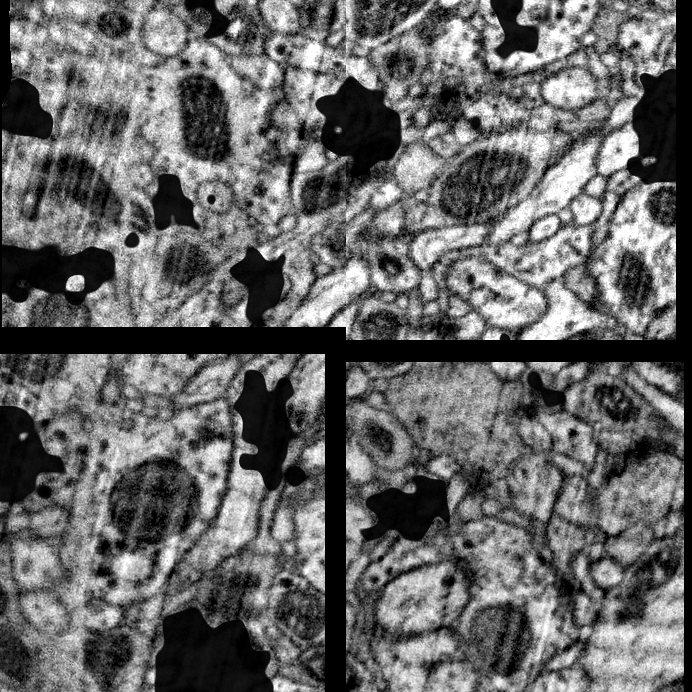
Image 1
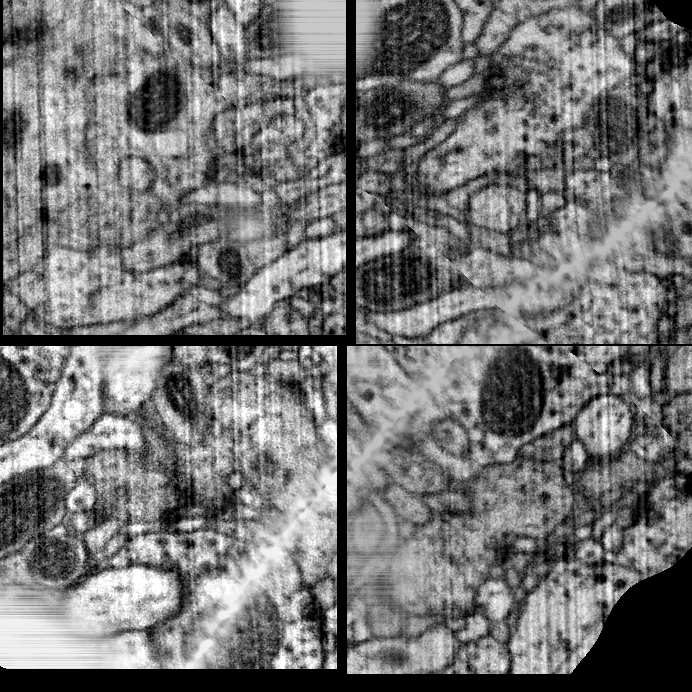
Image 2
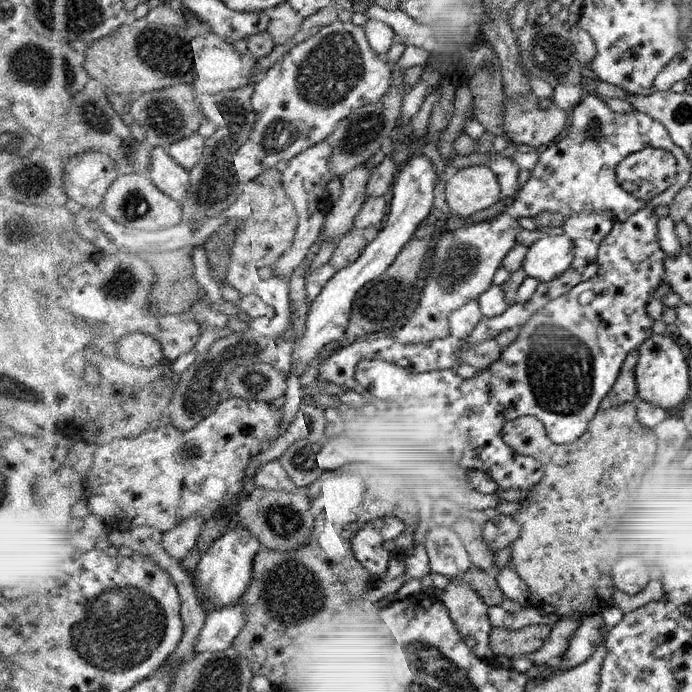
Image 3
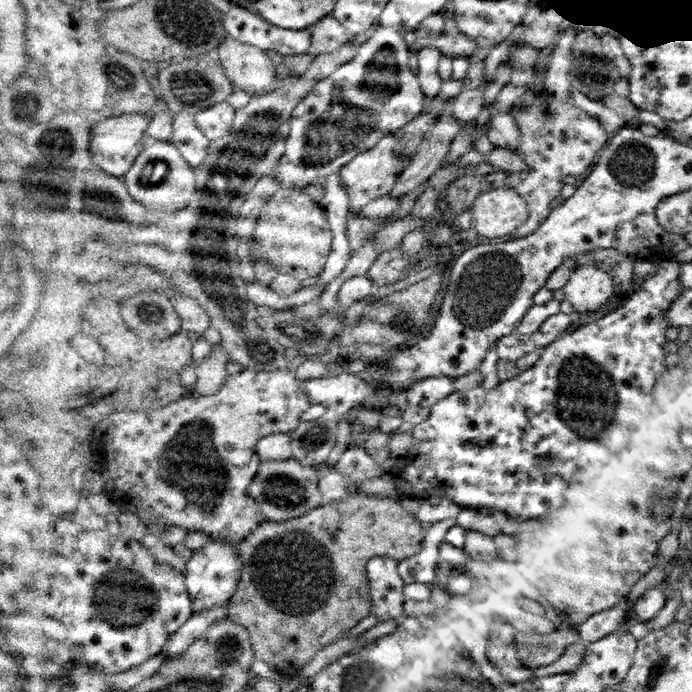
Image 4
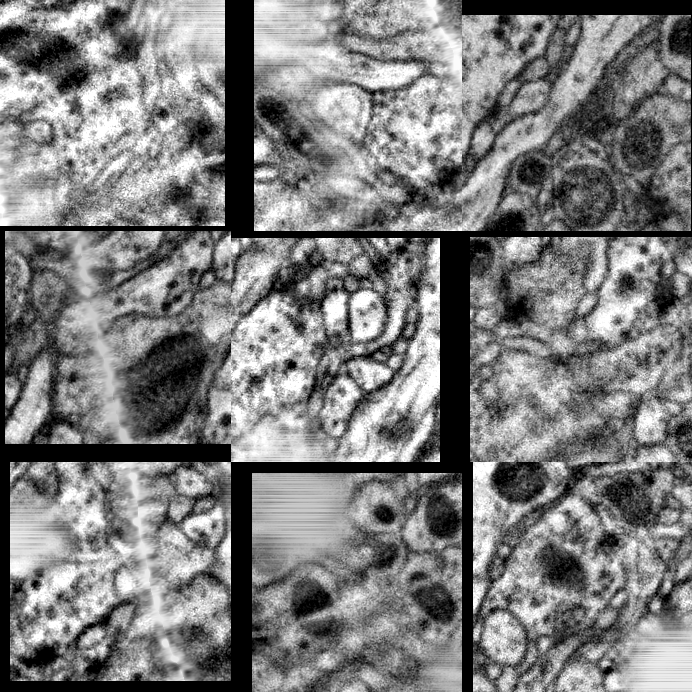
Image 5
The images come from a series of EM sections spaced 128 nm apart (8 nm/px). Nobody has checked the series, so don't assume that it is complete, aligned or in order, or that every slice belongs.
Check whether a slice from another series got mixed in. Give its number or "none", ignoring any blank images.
none

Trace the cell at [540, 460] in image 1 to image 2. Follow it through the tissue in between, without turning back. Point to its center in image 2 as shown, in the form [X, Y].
[320, 536]

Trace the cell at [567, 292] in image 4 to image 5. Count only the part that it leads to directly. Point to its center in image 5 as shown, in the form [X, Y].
[366, 314]

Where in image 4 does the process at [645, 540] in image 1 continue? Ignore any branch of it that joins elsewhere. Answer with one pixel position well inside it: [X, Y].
[534, 651]

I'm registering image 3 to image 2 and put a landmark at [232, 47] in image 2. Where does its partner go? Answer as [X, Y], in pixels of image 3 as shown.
[197, 202]

